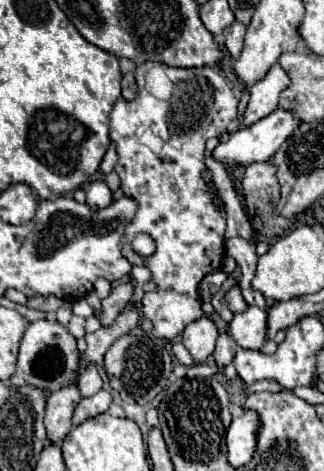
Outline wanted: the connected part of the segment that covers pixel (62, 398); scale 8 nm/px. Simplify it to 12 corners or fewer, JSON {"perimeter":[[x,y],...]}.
{"perimeter":[[77,385],[47,399],[47,441],[61,443],[81,401]]}

